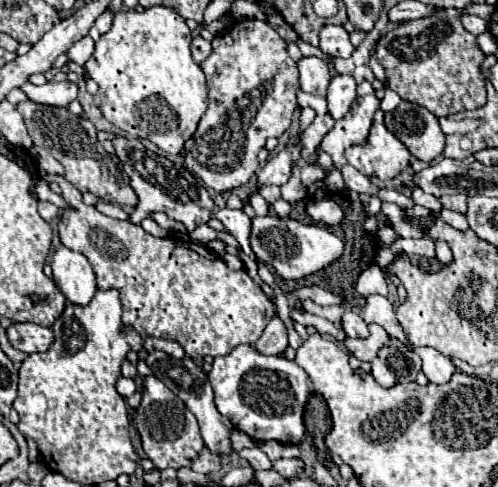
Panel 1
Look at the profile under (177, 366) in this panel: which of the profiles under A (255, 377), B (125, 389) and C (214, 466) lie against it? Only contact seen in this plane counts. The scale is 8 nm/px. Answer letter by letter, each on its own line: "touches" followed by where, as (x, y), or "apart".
A: touches (215, 404)
B: apart
C: touches (211, 450)

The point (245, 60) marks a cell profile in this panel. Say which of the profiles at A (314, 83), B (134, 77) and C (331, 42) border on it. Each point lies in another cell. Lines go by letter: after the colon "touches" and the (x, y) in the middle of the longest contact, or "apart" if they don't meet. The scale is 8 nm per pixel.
A: touches (298, 75)
B: touches (205, 110)
C: apart

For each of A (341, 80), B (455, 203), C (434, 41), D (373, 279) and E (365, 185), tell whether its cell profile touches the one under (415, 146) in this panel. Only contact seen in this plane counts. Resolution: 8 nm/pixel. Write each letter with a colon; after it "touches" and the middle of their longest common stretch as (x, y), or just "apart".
A: apart
B: apart
C: touches (421, 107)
D: apart
E: apart

